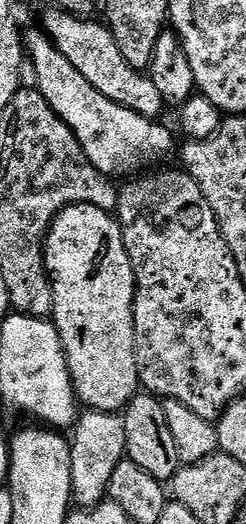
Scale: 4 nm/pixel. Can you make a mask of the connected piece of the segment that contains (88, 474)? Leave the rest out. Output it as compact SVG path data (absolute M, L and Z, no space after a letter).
M83 411L78 414L70 434L71 442L71 495L79 507L94 507L103 504L108 496L109 479L127 452L125 423L119 413L96 413Z

